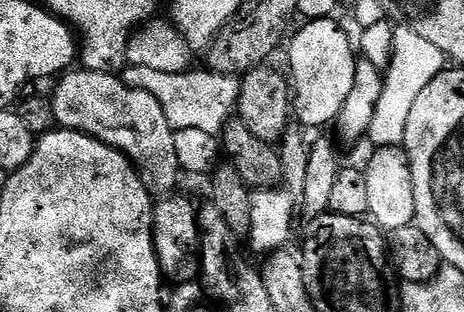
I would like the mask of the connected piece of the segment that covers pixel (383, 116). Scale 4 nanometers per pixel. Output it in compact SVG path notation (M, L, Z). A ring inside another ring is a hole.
M401 24L393 32L393 58L384 71L385 83L383 96L377 101L377 115L371 120L371 128L367 135L370 147L401 146L407 132L407 116L411 112L411 104L415 104L419 92L423 92L426 82L430 82L443 66L443 55L435 44L423 40L415 31Z

